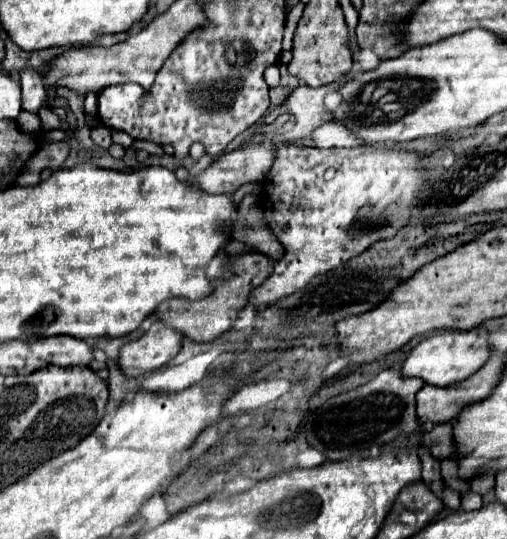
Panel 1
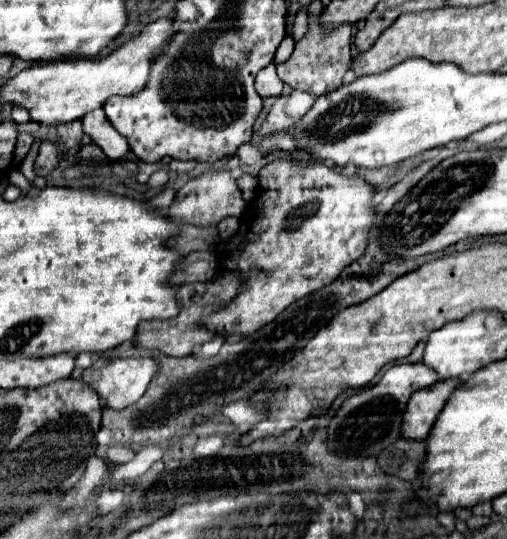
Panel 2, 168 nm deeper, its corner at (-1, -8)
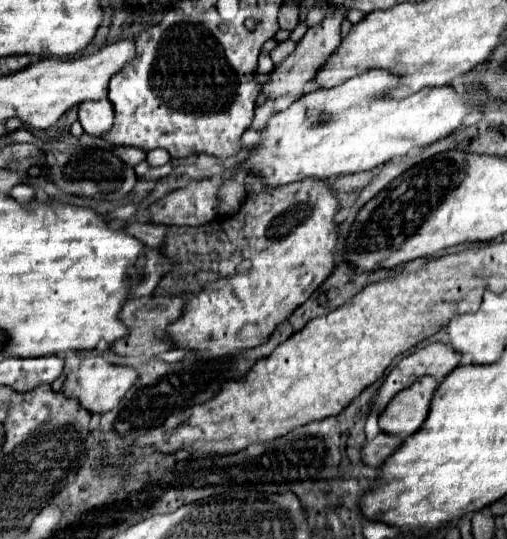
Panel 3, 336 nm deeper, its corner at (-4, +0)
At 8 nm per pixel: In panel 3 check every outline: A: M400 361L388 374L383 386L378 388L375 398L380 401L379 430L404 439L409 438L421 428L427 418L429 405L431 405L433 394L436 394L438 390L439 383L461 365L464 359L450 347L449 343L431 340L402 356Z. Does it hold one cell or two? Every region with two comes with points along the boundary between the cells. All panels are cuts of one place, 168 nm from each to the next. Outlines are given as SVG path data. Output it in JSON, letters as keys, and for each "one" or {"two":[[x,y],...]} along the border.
{"A":{"two":[[439,382],[430,375],[422,375],[398,392],[380,413]]}}

